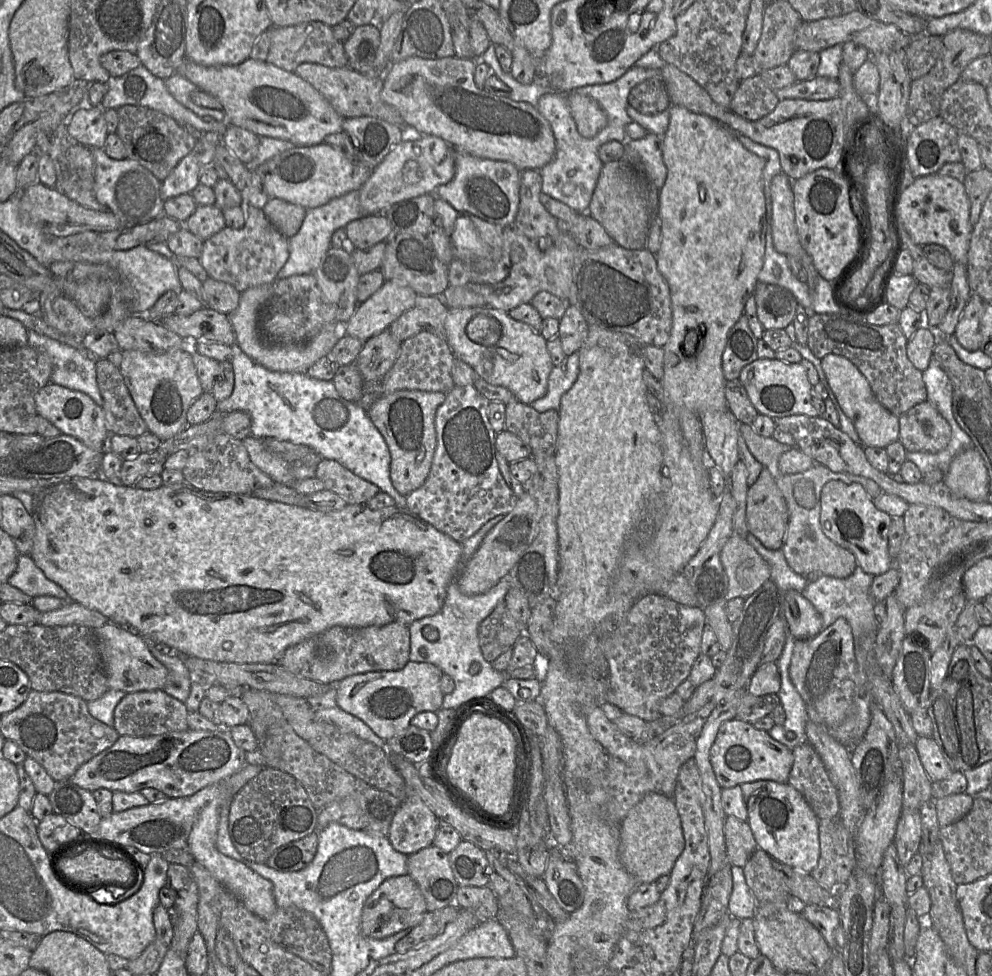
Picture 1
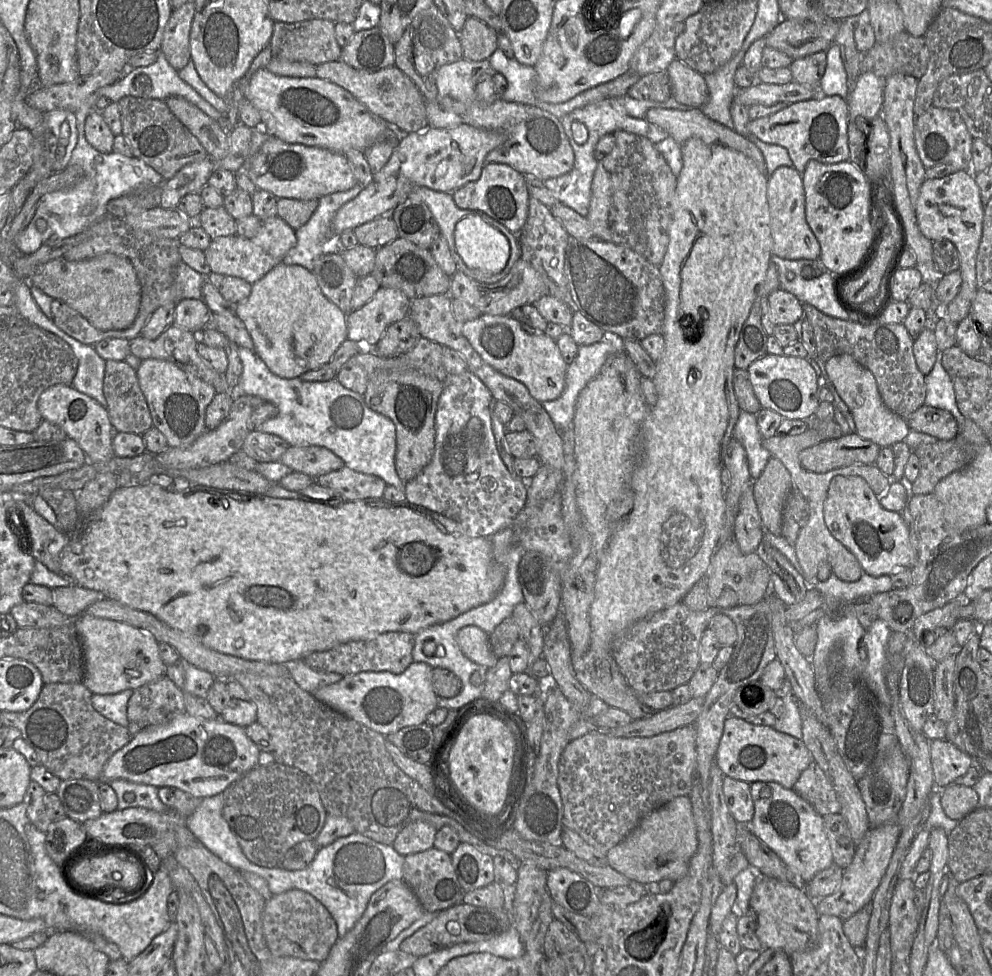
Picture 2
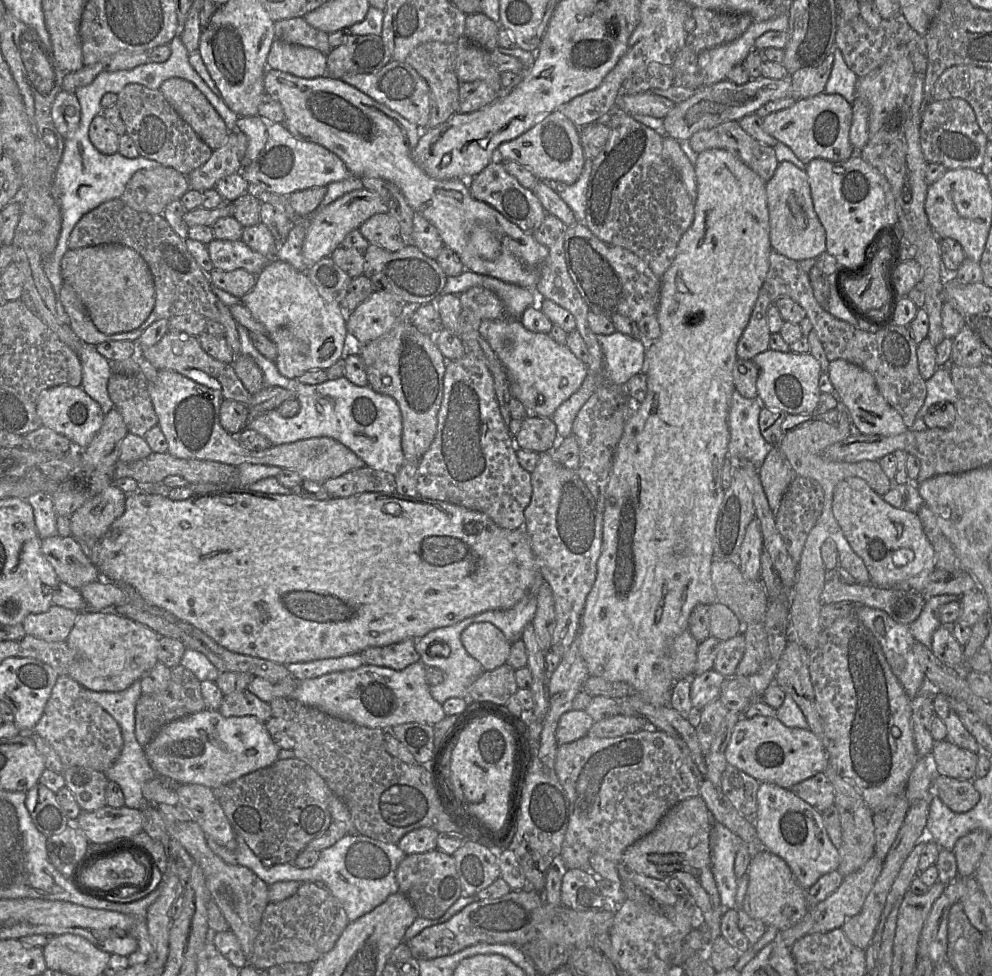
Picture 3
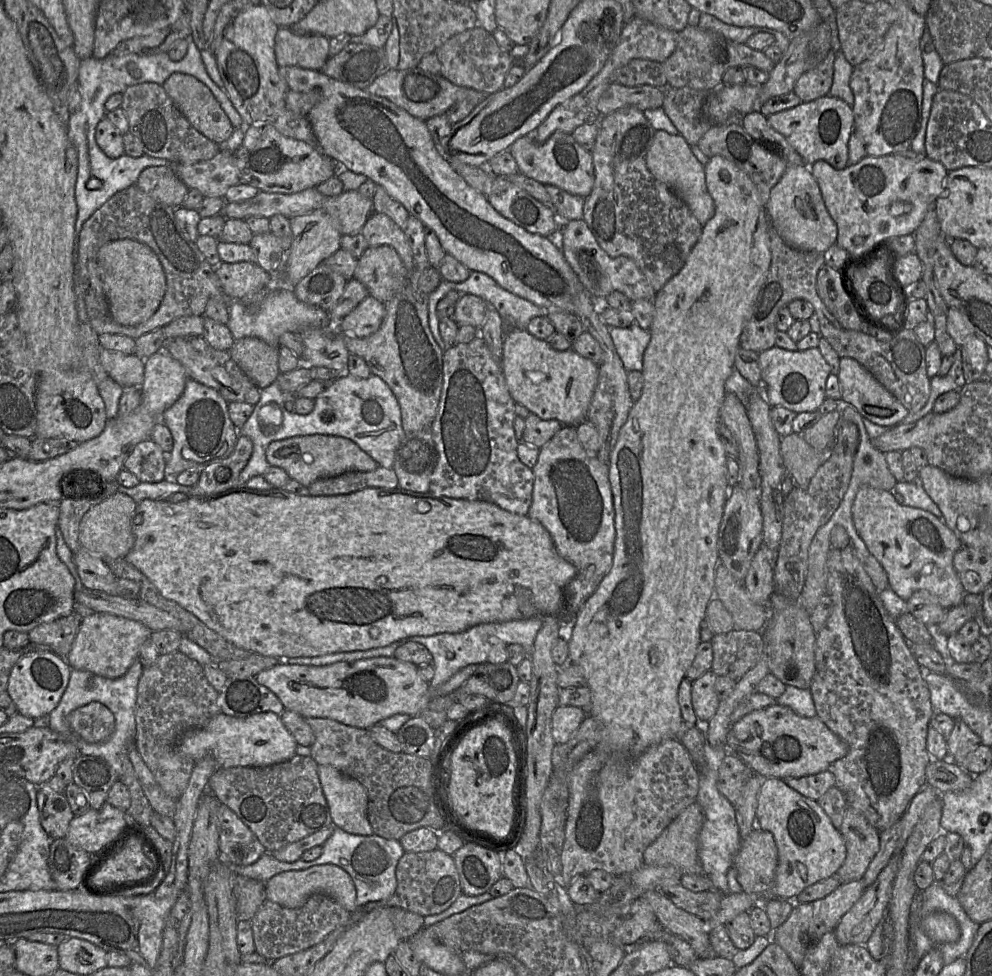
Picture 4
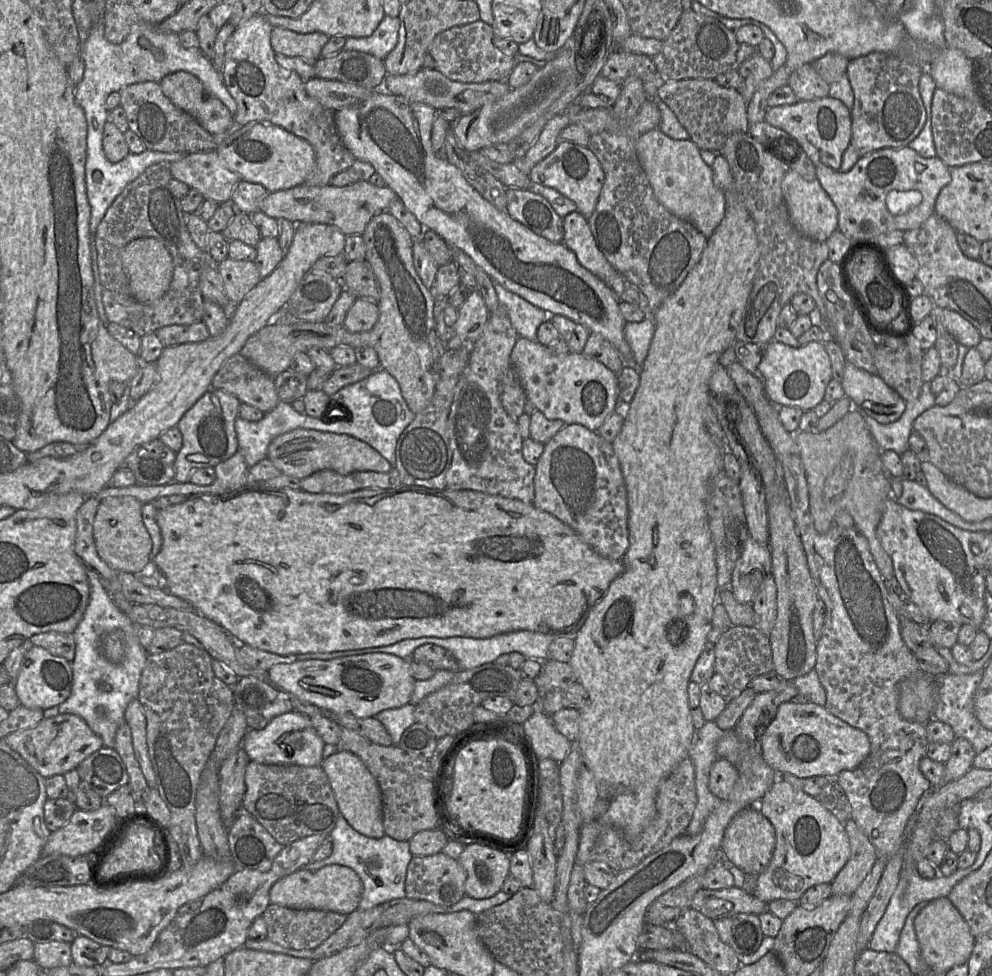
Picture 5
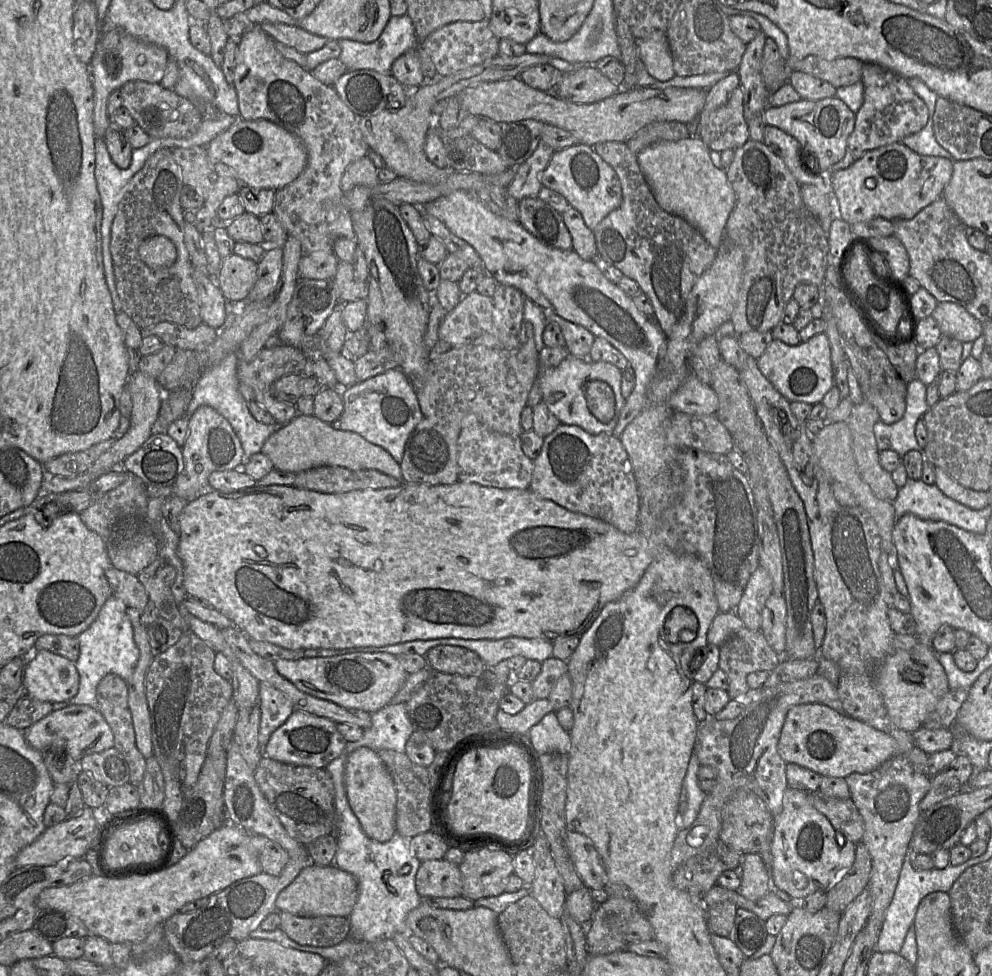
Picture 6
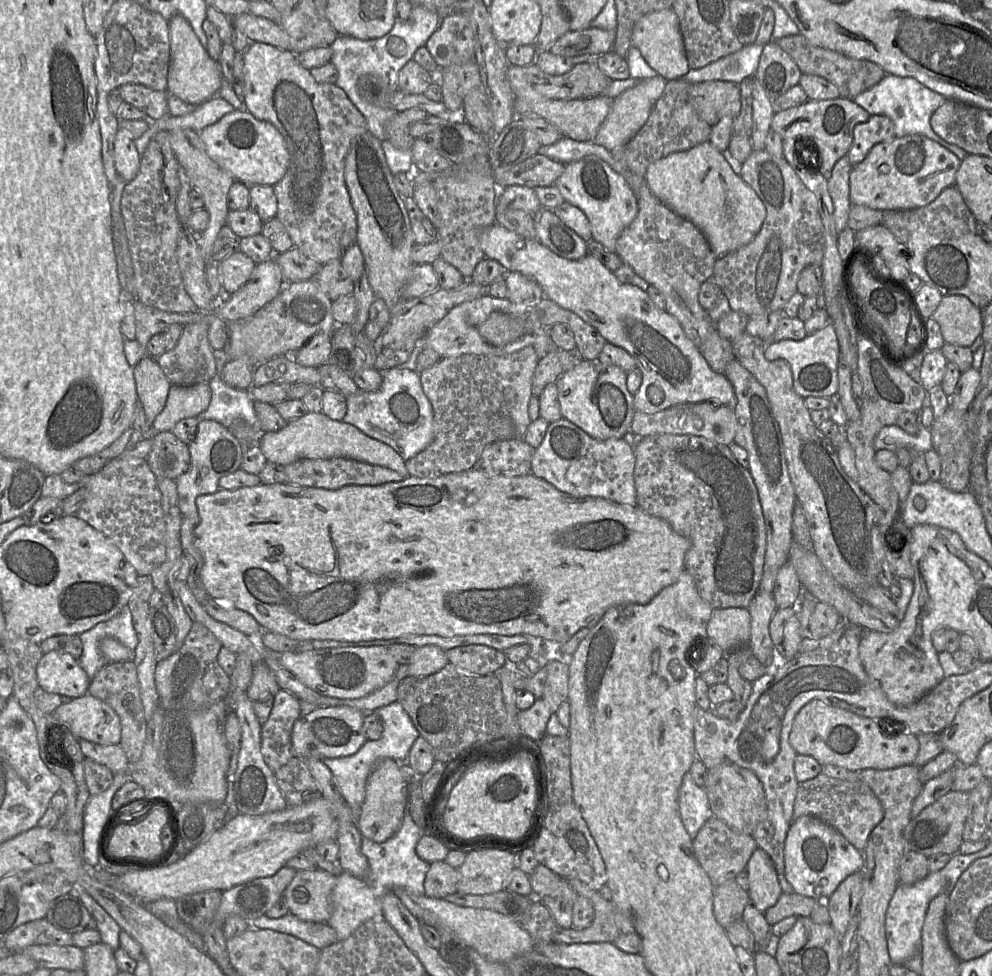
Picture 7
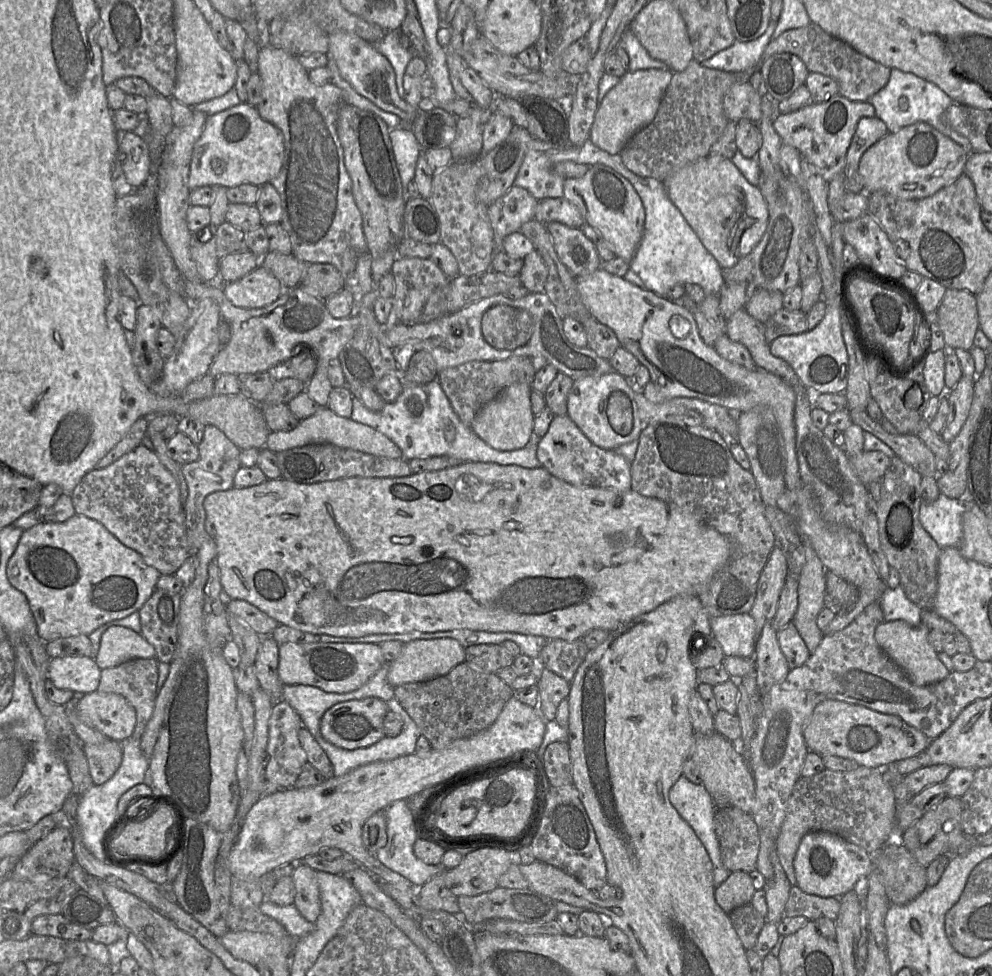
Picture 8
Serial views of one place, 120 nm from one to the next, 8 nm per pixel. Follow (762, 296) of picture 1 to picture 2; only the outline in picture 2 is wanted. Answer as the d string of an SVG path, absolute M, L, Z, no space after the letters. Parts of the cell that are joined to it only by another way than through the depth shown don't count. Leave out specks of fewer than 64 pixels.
M778 289L768 297L770 320L776 325L793 325L804 316L803 304L791 293Z

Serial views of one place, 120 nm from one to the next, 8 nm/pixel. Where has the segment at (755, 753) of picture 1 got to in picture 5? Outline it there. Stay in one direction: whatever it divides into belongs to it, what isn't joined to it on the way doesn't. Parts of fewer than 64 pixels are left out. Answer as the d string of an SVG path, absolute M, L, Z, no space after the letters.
M782 703L775 718L763 730L759 737L762 755L765 761L778 773L791 773L800 778L825 776L835 778L844 770L858 767L870 753L870 741L865 732L854 728L829 713L824 706L814 703Z

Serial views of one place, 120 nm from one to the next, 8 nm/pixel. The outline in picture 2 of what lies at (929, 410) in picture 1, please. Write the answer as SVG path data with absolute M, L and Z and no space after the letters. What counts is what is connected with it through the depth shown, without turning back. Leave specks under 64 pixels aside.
M922 405L909 415L910 430L922 432L938 440L951 440L958 433L955 417L947 410Z

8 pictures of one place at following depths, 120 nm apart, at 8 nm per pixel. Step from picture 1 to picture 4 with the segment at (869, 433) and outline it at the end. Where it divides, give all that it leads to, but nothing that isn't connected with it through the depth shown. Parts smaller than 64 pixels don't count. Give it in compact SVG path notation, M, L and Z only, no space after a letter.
M841 357L837 377L841 387L841 400L855 407L864 419L891 428L900 424L908 415L909 411L857 360Z

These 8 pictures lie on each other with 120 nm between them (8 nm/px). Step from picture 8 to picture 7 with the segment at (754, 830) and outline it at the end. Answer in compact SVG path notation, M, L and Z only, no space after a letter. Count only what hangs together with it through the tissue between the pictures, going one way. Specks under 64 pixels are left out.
M713 815L705 822L696 838L693 839L694 855L714 887L727 880L734 879L739 873L746 871L749 859L757 847L753 835L737 832Z

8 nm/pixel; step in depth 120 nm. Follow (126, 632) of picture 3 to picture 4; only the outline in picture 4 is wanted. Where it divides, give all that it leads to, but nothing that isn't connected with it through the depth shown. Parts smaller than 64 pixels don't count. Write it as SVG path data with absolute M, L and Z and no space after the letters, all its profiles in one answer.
M91 613L81 620L72 648L65 658L72 669L115 679L123 676L139 658L140 648L152 631L144 624L107 613Z

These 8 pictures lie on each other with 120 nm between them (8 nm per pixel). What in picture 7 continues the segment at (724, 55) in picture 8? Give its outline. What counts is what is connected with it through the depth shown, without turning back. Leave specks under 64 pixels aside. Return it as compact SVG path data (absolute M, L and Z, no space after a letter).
M744 45L741 50L722 57L700 69L690 69L681 79L691 84L727 81L740 84L756 73L764 45Z

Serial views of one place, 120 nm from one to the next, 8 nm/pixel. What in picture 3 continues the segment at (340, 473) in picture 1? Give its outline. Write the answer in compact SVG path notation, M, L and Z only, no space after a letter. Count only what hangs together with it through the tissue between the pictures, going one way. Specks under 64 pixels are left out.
M365 466L328 479L321 485L330 498L346 498L364 492L392 494L395 492L395 476Z

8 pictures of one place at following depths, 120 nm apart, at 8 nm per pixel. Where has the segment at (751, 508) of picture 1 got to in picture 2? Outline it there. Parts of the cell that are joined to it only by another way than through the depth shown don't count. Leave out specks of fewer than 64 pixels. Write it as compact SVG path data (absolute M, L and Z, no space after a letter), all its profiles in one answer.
M770 456L763 472L753 480L753 494L765 531L780 536L782 516L787 497L792 490L791 475L784 464Z

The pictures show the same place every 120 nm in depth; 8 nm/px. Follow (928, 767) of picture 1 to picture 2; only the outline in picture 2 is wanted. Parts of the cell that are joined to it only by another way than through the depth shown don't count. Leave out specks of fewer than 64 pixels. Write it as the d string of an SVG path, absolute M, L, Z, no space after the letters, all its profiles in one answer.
M946 739L930 740L929 752L934 783L938 788L944 788L963 776L975 762L970 755Z

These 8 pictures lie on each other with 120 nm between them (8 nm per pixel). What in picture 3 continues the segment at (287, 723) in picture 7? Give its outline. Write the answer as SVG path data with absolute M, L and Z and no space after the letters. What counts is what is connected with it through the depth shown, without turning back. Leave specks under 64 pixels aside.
M247 689L225 695L217 711L224 717L255 716L264 723L272 718L270 704Z

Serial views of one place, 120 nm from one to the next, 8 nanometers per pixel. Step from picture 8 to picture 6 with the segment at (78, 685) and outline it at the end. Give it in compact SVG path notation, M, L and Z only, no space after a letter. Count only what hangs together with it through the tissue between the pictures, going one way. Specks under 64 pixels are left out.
M34 650L23 669L23 691L51 703L70 701L79 690L75 662L48 650Z

